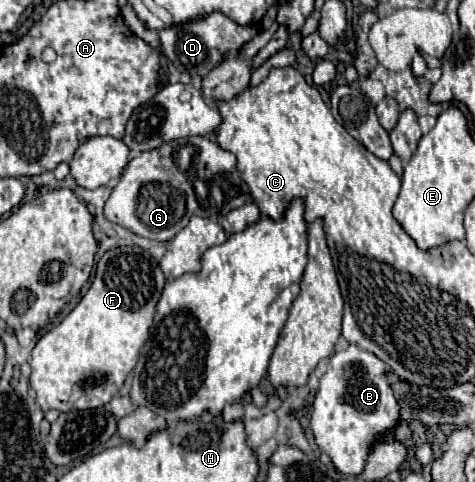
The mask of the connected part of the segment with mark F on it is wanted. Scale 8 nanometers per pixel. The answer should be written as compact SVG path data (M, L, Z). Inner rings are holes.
M130 245L130 247L114 247L106 251L98 265L96 275L90 283L88 293L78 301L78 305L62 319L60 325L50 329L32 349L32 375L30 387L36 391L36 401L42 411L58 409L94 409L106 405L114 395L118 395L124 385L128 373L134 369L138 361L138 353L150 335L150 325L156 313L156 303L164 289L164 275L158 261L150 255L148 249Z

